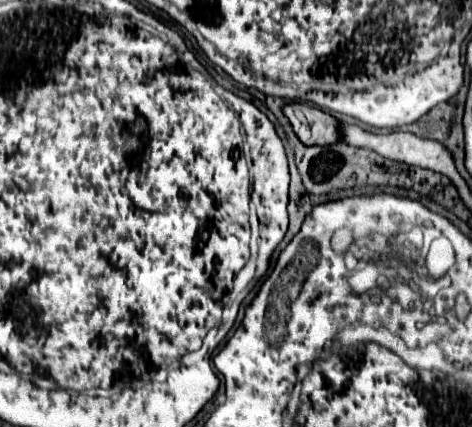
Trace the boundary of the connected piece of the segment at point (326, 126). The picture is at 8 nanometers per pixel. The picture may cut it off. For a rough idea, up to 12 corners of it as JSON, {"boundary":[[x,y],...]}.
{"boundary":[[306,103],[282,111],[304,145],[330,145],[338,121]]}

